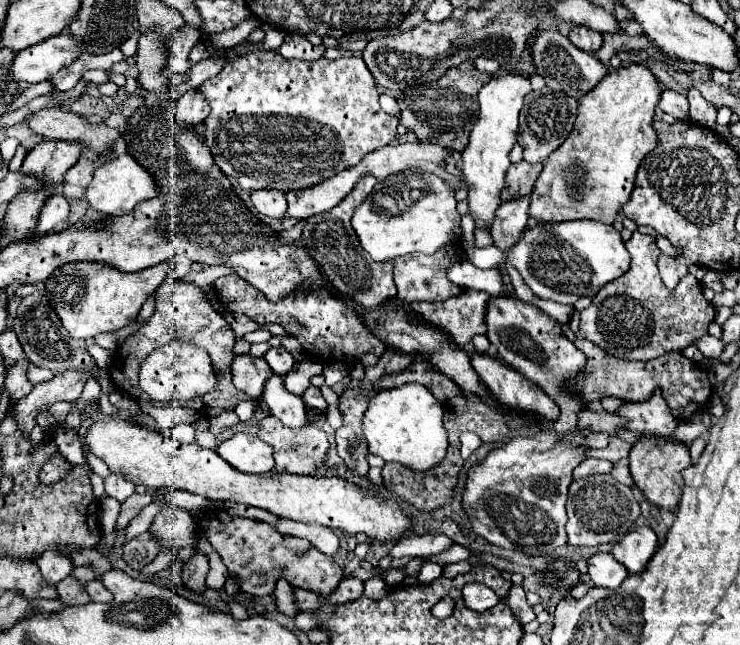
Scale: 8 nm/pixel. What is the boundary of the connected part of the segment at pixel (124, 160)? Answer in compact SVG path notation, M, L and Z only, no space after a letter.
M124 153L120 157L114 157L114 159L106 161L102 167L98 167L94 171L94 179L90 181L90 185L86 189L86 199L88 199L90 207L94 211L110 215L110 217L126 215L138 203L142 203L146 199L152 199L152 197L158 197L158 195L160 195L160 191L158 191L158 185L154 181L154 177L146 169L142 169L142 165L138 165L138 161L128 153Z

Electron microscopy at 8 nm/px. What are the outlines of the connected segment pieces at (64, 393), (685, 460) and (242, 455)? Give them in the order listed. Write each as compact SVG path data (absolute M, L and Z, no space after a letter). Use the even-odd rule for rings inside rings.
M68 369L68 373L60 373L46 383L38 383L24 399L12 405L18 431L30 435L30 431L34 429L34 417L42 409L50 409L50 405L54 405L56 401L76 401L82 395L84 383L88 379L90 377L84 377L84 373L72 373L72 369Z
M642 437L634 449L630 451L630 475L634 485L642 491L642 495L660 509L668 509L668 511L676 511L678 501L680 501L680 471L686 469L688 465L692 465L690 461L690 453L688 447L682 443L672 443L660 437Z
M252 431L234 433L216 449L218 455L242 473L268 473L274 467L272 447Z

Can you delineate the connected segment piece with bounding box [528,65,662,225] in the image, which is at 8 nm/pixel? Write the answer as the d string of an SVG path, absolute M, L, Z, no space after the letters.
M644 65L620 67L608 73L608 77L580 101L568 141L544 163L530 195L530 219L536 223L592 219L612 225L618 211L630 199L642 159L656 147L652 117L660 93L660 83Z

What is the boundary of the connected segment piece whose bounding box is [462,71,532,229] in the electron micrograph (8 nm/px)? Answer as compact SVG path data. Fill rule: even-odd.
M508 71L502 77L494 77L488 81L480 93L480 117L470 133L470 143L466 153L462 155L462 173L470 181L468 191L468 203L470 213L476 221L476 225L488 225L492 223L492 217L496 213L496 207L500 207L500 189L504 189L504 173L510 165L508 153L516 143L518 133L518 113L522 109L522 99L526 93L532 91L530 77L522 75L520 71Z

